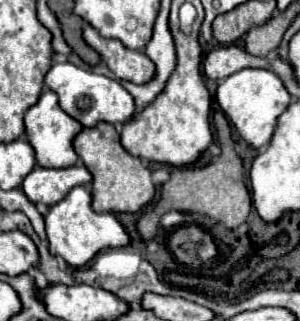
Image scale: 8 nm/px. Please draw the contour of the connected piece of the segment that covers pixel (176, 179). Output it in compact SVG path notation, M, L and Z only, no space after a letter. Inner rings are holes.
M214 113L214 125L216 125L216 135L220 141L220 157L202 167L202 169L172 169L170 179L162 185L162 197L160 201L154 205L154 209L146 215L142 215L138 219L138 233L142 237L142 241L150 241L156 231L158 231L158 221L166 211L196 211L202 215L208 215L212 219L216 219L218 223L226 225L228 229L236 229L240 227L250 209L252 209L252 201L250 201L250 193L244 185L244 171L242 171L242 161L238 157L238 153L234 151L234 141L230 135L230 125L228 119L222 113Z

